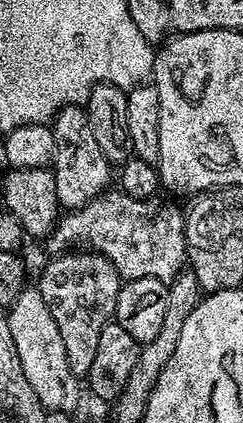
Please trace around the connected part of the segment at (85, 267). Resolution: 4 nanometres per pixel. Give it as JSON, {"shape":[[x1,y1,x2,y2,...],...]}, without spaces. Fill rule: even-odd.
{"shape":[[70,250,57,254,41,272,41,281,35,287,43,294,43,302,47,302,47,310,51,310,51,318,55,318,55,326,59,326,59,335,63,337,63,350,67,354,67,366,78,378,88,377,91,362,95,362,95,353,99,346,99,334,103,334,103,326,107,326,115,317,117,291,123,283,120,274,111,266,105,256,92,250]]}

